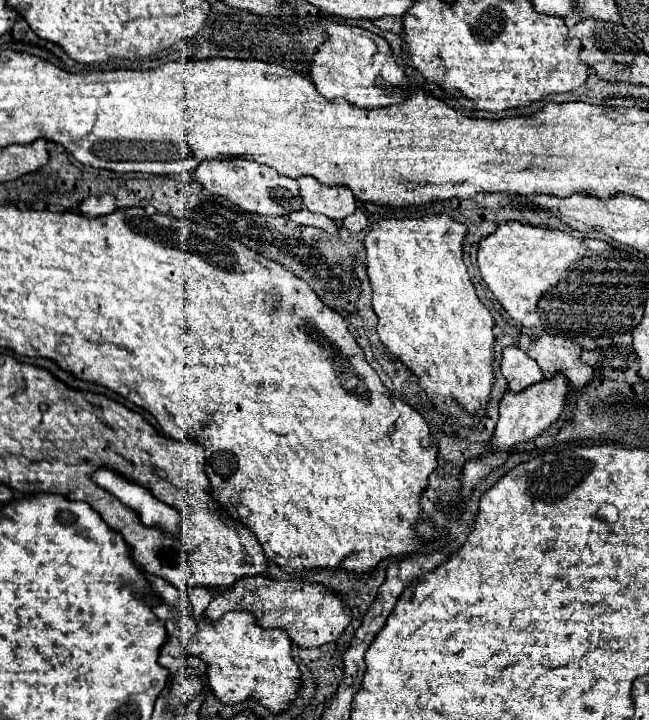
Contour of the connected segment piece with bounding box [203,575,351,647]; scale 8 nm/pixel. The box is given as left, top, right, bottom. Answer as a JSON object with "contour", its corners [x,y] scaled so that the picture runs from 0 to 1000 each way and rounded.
{"contour":[[[408,799],[374,801],[359,813],[359,818],[337,824],[322,838],[313,851],[322,863],[341,860],[353,849],[384,849],[393,857],[393,865],[405,874],[436,874],[445,888],[461,899],[495,899],[522,888],[522,882],[541,865],[541,851],[529,835],[498,813],[482,813],[464,804],[455,807],[424,807]]]}

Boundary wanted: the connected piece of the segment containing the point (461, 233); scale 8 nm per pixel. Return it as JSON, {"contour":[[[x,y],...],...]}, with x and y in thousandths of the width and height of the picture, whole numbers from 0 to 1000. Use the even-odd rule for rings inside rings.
{"contour":[[[655,299],[646,304],[587,304],[575,313],[575,318],[562,326],[562,368],[565,368],[565,385],[575,401],[575,432],[584,440],[581,449],[581,463],[590,474],[590,479],[612,493],[643,524],[646,524],[646,538],[652,538],[658,543],[658,549],[670,565],[676,571],[686,571],[692,579],[707,579],[701,576],[701,563],[713,563],[723,576],[738,576],[743,574],[744,565],[753,557],[753,546],[760,538],[760,476],[763,476],[763,465],[760,465],[760,440],[757,435],[750,435],[750,426],[738,418],[732,399],[720,382],[720,371],[713,365],[713,335],[720,326],[720,315],[698,307],[689,299]]]}

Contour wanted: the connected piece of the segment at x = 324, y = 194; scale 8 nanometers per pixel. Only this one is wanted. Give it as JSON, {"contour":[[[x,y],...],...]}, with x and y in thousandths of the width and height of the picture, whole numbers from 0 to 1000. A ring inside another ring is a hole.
{"contour":[[[461,246],[461,265],[470,290],[525,307],[547,293],[547,274],[535,260],[501,260],[482,246]]]}

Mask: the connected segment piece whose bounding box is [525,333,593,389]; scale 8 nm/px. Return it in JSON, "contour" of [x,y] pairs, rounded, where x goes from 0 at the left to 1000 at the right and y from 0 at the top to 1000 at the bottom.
{"contour":[[[834,463],[831,468],[818,471],[818,479],[809,485],[809,490],[834,507],[840,524],[867,518],[886,540],[895,540],[914,524],[914,513],[892,499],[895,482],[864,465]]]}

